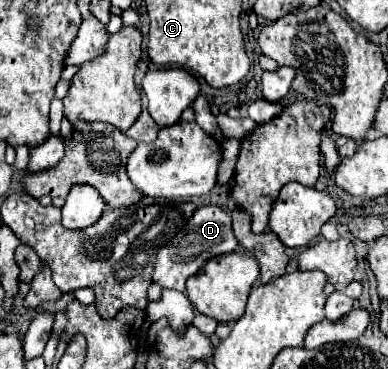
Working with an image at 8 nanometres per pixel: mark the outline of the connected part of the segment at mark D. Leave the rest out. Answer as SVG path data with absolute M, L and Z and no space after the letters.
M199 207L187 225L157 253L155 269L153 269L153 283L161 285L163 289L177 289L185 291L185 281L195 275L209 259L233 253L239 249L239 241L231 229L231 217L221 207Z

